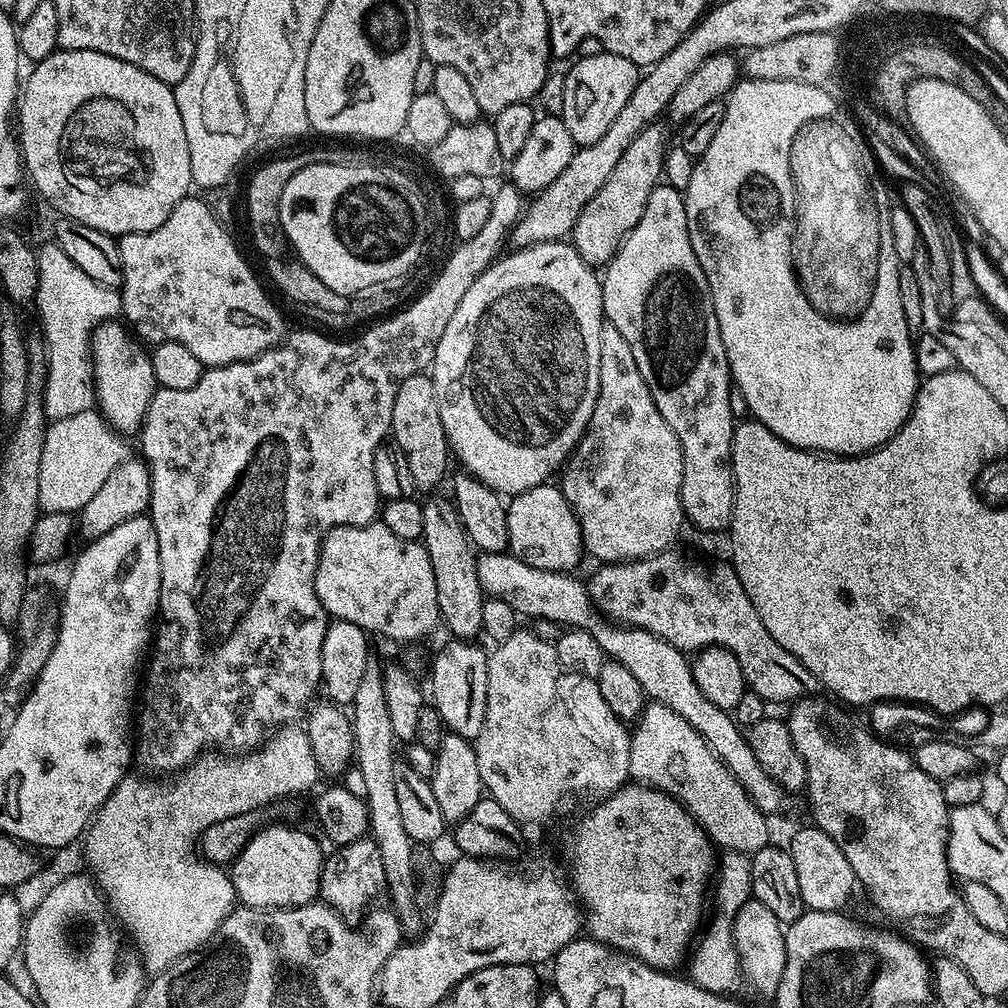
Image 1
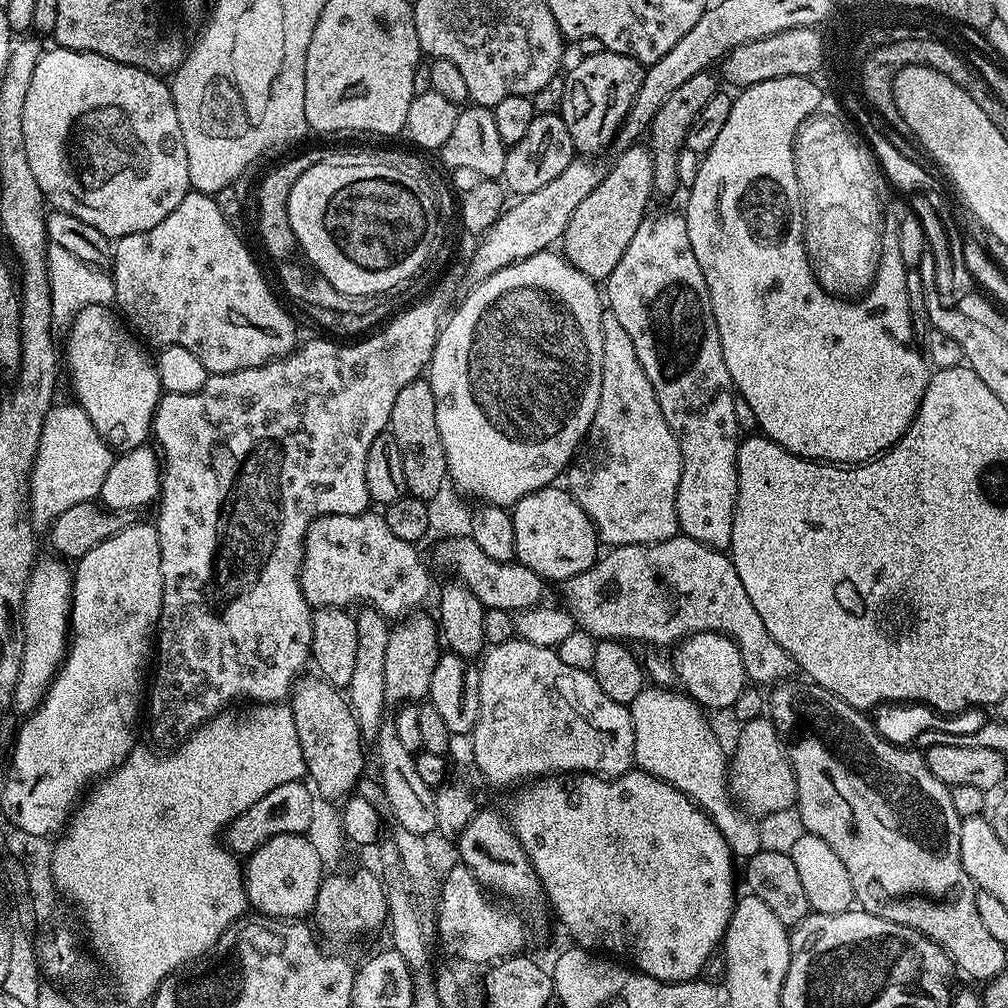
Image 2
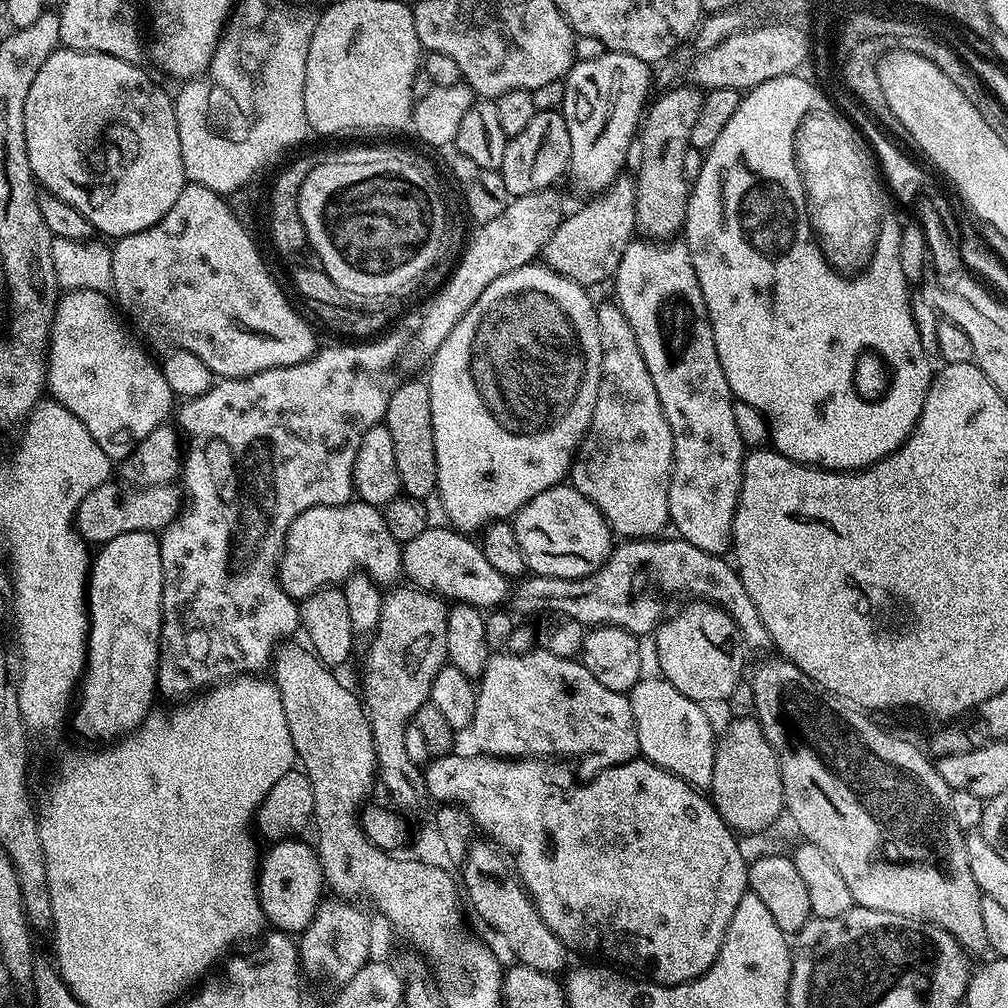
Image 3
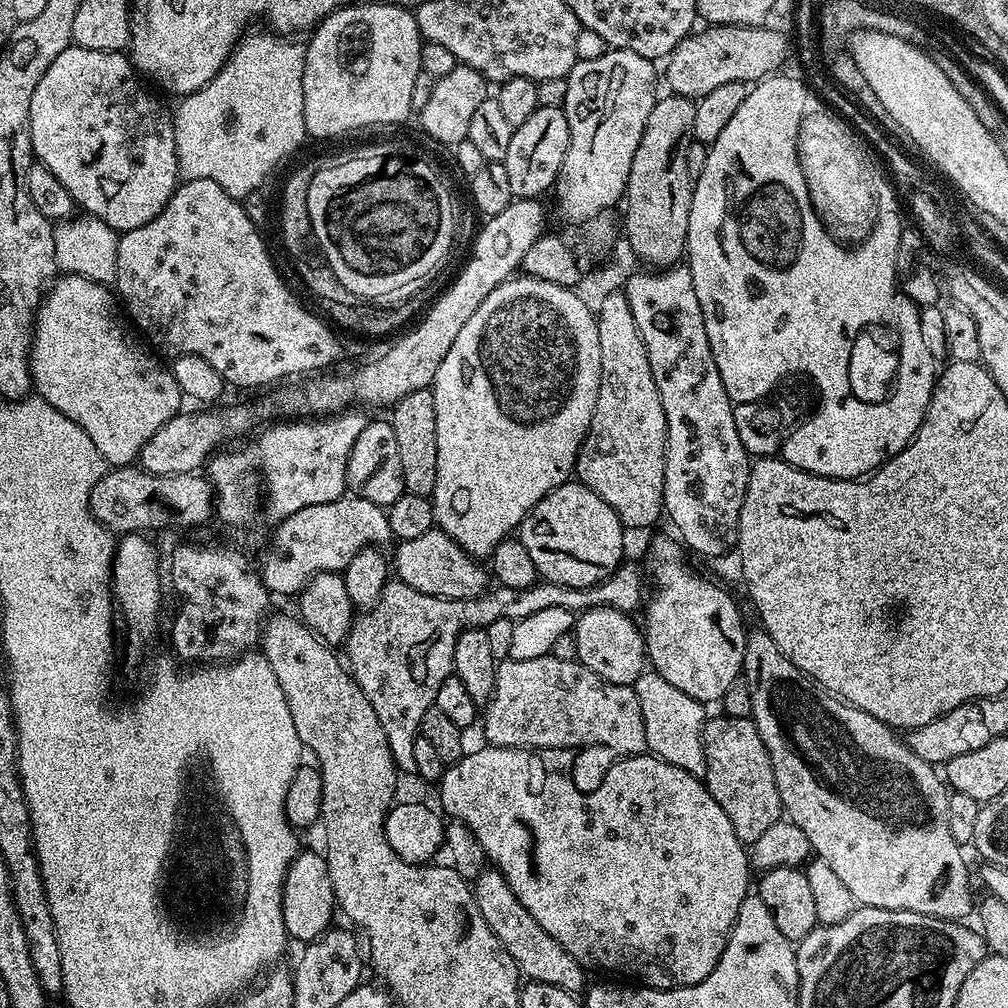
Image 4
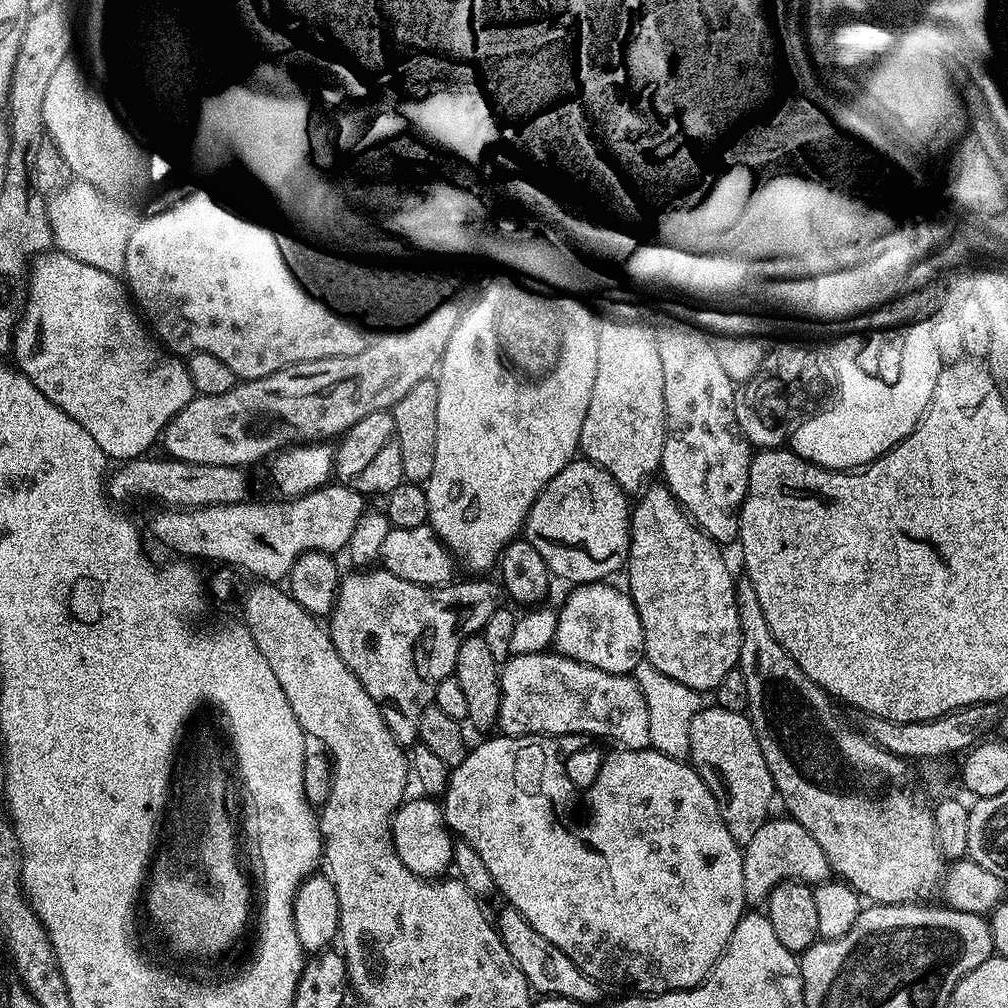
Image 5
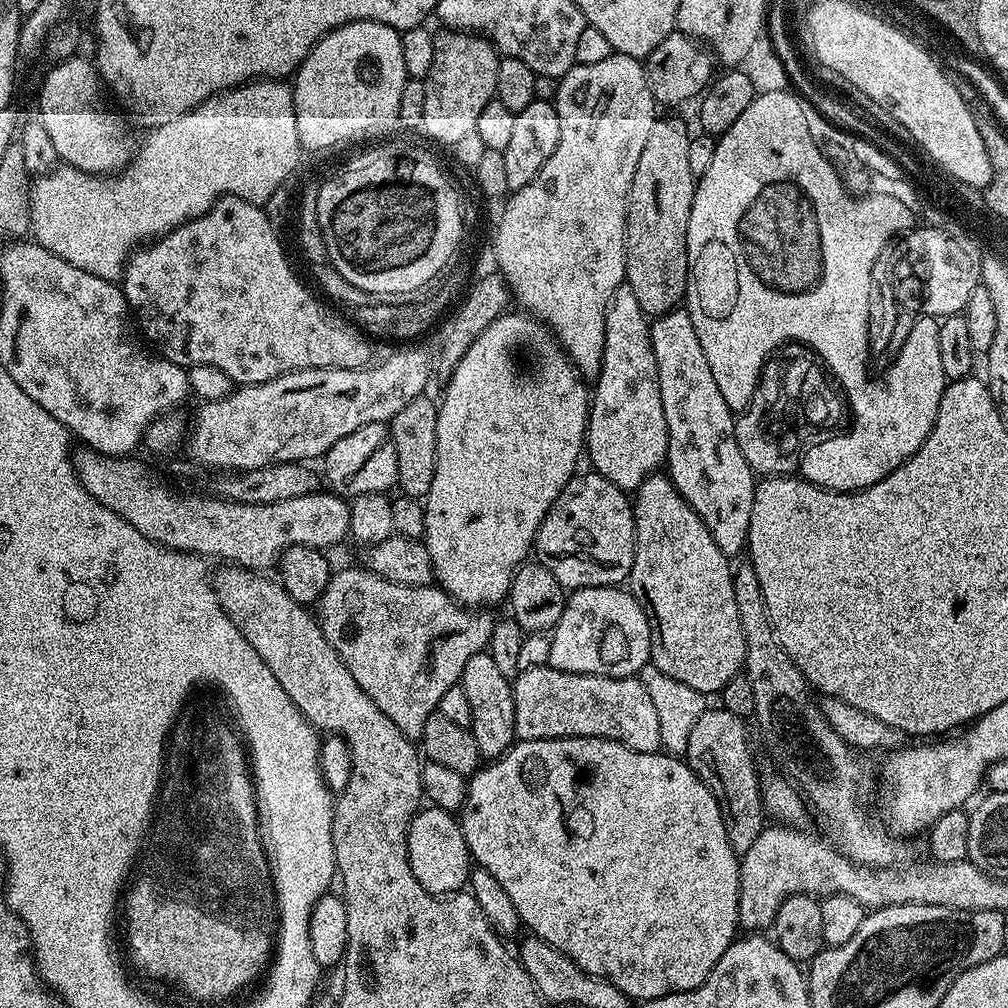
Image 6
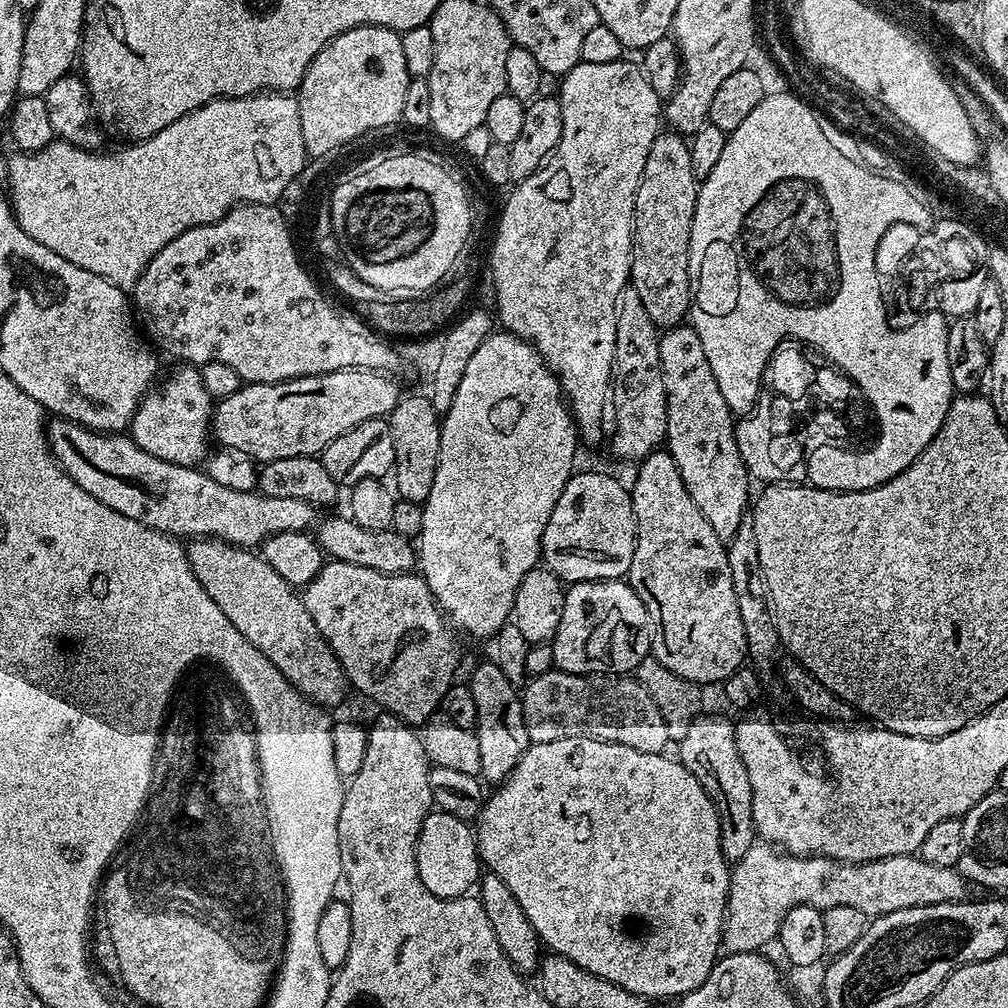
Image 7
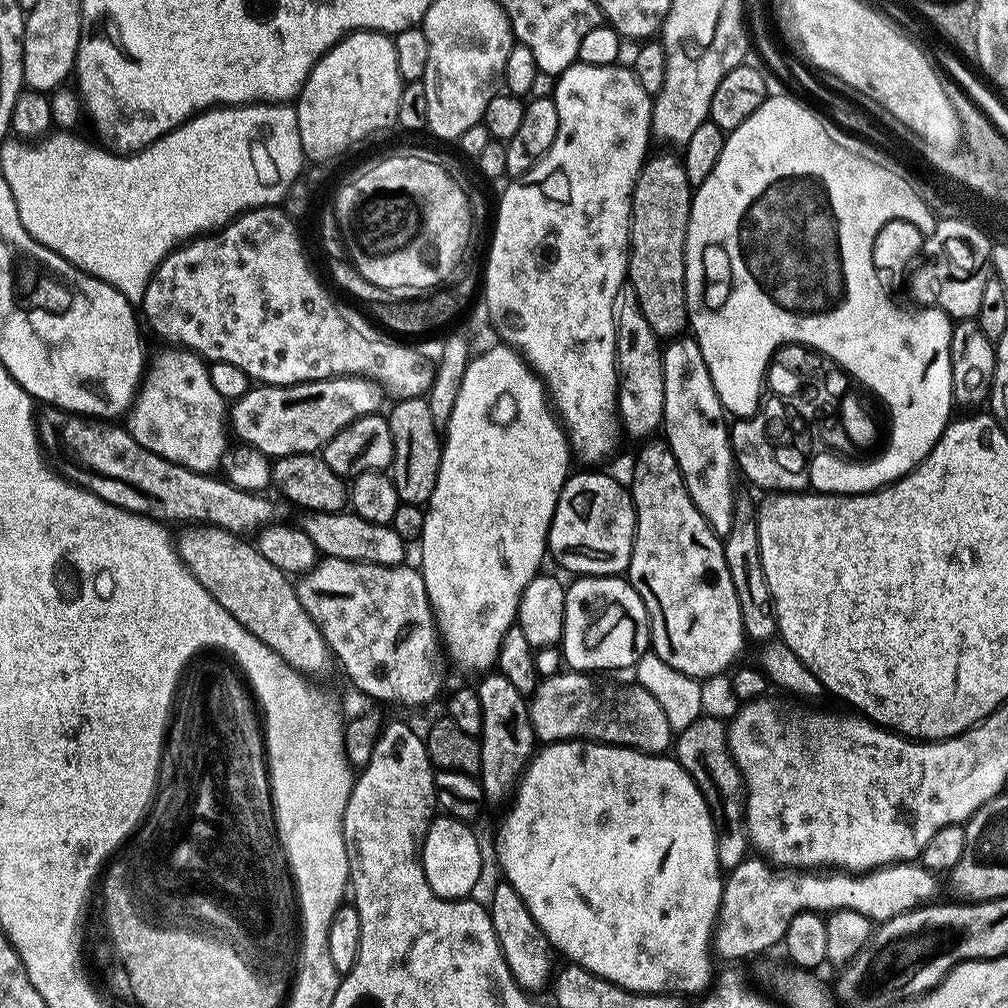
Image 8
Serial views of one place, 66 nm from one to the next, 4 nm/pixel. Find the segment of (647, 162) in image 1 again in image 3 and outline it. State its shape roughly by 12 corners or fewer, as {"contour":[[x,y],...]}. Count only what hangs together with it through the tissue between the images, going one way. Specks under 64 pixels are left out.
{"contour":[[635,179],[569,211],[544,267],[585,286],[609,283],[638,232]]}

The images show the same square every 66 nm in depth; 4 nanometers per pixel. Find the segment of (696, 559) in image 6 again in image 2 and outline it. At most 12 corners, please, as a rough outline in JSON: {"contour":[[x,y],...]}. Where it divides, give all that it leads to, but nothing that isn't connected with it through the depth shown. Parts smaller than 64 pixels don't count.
{"contour":[[721,632],[671,653],[675,679],[701,709],[731,709],[746,687],[742,654]]}

